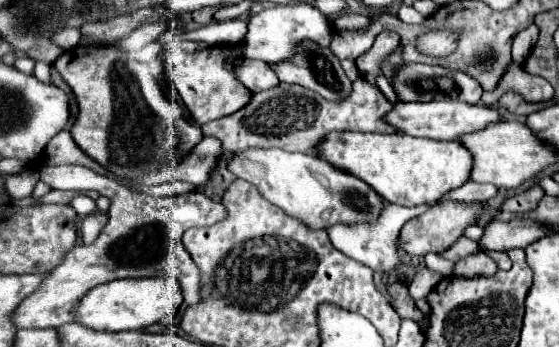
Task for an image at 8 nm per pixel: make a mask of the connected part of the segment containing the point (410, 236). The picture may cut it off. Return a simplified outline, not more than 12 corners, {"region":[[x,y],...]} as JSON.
{"region":[[438,203],[410,219],[398,249],[444,251],[474,223],[480,203]]}

